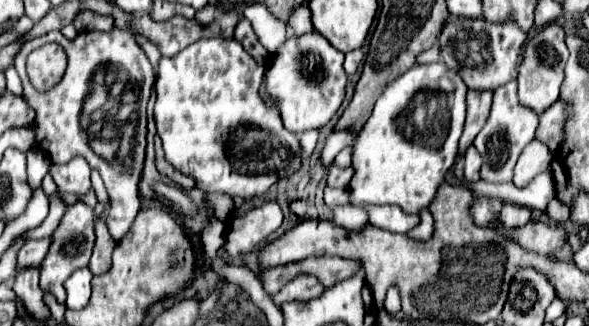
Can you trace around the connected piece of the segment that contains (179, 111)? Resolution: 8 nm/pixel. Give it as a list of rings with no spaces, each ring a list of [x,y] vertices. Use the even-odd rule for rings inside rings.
[[[201,38],[173,58],[161,58],[155,80],[155,122],[163,140],[165,160],[179,172],[191,176],[199,190],[221,192],[251,200],[265,194],[281,178],[303,168],[299,136],[289,132],[275,106],[267,106],[259,88],[265,66],[257,64],[235,38]]]

